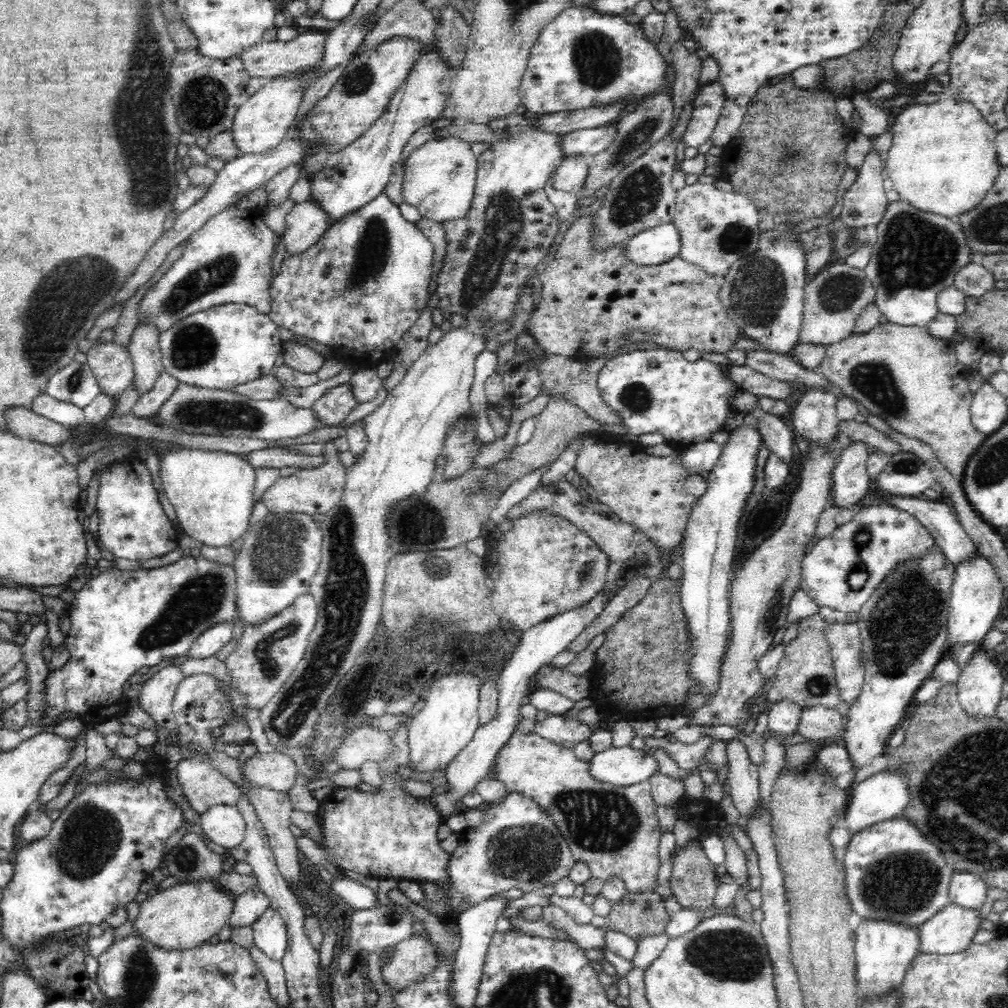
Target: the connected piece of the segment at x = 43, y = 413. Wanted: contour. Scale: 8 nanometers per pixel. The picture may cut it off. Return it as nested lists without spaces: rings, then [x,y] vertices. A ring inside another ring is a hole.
[[[47,392],[34,398],[33,412],[40,417],[49,418],[62,426],[77,430],[85,422],[85,415],[82,409],[74,404],[60,402],[52,398]]]

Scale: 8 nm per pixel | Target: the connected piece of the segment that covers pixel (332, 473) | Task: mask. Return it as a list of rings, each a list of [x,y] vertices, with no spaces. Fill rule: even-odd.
[[[334,440],[324,441],[321,457],[323,461],[314,468],[298,469],[288,477],[280,477],[264,491],[262,499],[270,513],[304,513],[311,517],[324,516],[341,502],[345,490],[347,469],[340,461],[340,451]]]

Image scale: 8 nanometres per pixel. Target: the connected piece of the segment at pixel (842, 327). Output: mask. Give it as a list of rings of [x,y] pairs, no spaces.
[[[845,264],[826,267],[824,272],[805,286],[803,292],[804,310],[797,344],[828,345],[840,342],[853,334],[855,320],[862,310],[876,302],[874,285],[864,270],[850,268]]]

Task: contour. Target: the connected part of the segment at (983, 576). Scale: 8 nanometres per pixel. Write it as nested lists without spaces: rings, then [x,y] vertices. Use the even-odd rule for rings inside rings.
[[[980,551],[974,553],[969,560],[957,562],[955,565],[957,568],[949,598],[949,624],[945,652],[959,644],[981,643],[984,640],[997,621],[996,616],[999,616],[1002,596],[1004,596],[1002,592],[1005,590],[996,574],[996,569]]]

